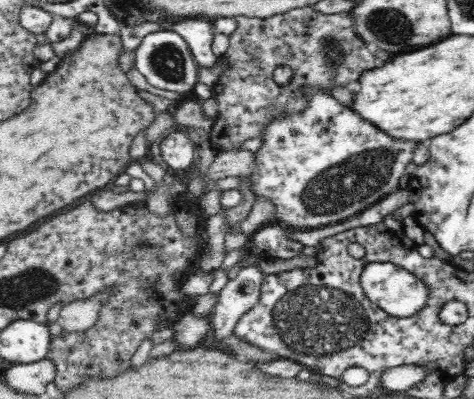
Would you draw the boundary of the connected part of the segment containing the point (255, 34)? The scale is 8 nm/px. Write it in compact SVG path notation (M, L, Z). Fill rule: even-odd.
M313 6L270 18L254 19L236 18L238 28L229 36L229 48L222 58L231 60L233 67L226 71L212 85L213 97L218 103L218 115L210 132L213 148L217 152L232 150L240 142L261 135L262 127L274 116L282 112L300 112L304 108L301 99L302 87L324 87L330 92L331 84L346 86L356 90L357 80L364 70L376 66L376 55L373 48L367 46L355 32L353 18L350 13L324 15L314 11ZM278 66L289 66L293 76L286 84L280 84L274 79L274 70Z

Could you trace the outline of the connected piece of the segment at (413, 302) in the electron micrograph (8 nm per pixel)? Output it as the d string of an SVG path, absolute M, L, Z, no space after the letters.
M370 263L361 274L361 285L366 298L380 307L386 314L396 318L410 318L424 310L430 298L430 285L405 268L392 263Z

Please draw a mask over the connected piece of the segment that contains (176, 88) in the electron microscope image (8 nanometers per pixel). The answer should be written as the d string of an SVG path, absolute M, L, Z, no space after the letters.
M152 32L140 46L135 49L135 67L146 80L160 90L177 92L180 95L190 92L198 82L199 66L188 47L188 44L174 32Z

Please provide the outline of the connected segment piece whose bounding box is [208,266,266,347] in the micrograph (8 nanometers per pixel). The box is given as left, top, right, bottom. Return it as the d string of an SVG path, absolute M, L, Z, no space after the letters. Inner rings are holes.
M242 267L237 276L225 284L210 314L212 339L208 345L219 347L226 335L234 333L238 320L257 304L264 275L254 267Z

